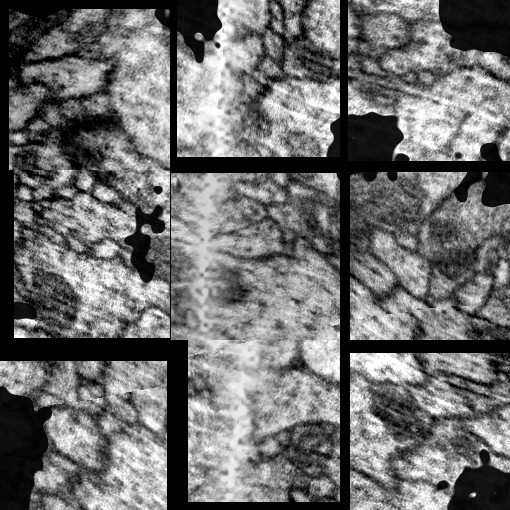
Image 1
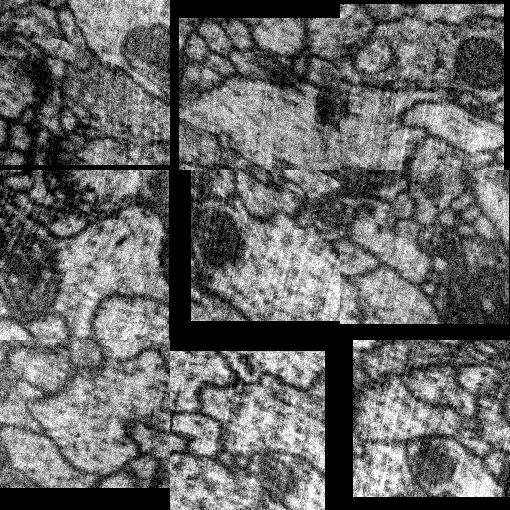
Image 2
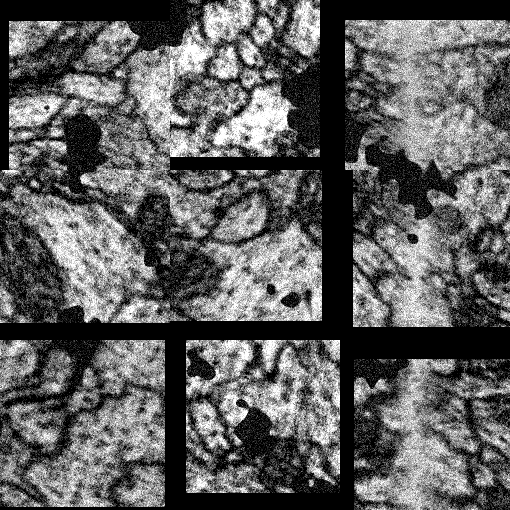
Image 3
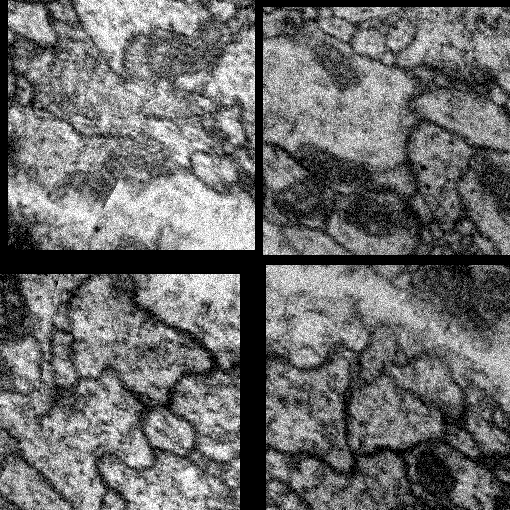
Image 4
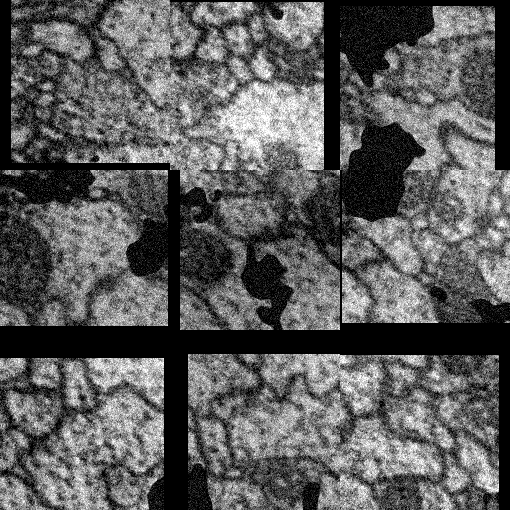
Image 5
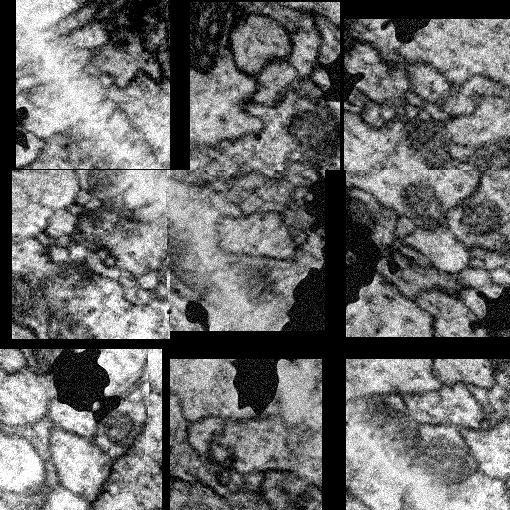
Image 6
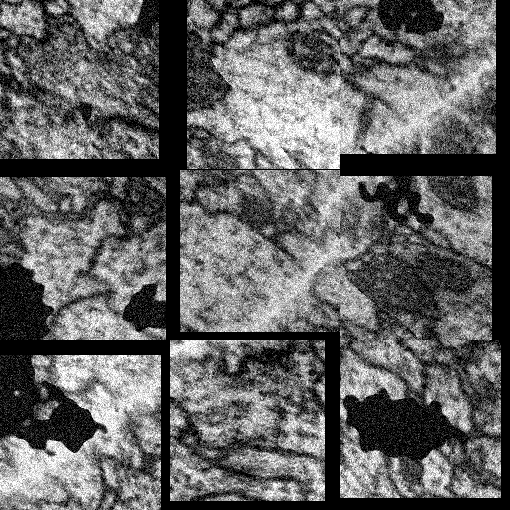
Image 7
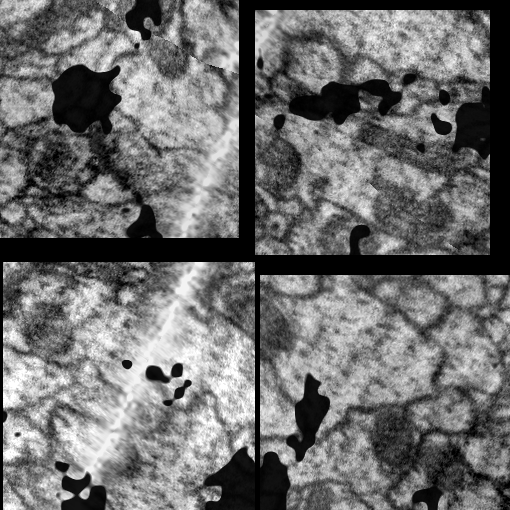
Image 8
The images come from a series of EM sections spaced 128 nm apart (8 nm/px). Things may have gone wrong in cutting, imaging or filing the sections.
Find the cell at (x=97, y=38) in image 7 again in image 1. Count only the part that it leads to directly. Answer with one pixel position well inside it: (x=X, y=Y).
(x=184, y=60)

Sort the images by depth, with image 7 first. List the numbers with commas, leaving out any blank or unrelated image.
7, 4, 2, 5, 3, 1, 8, 6

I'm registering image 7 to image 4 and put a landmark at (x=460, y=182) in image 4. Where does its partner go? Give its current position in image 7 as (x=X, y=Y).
(x=428, y=191)

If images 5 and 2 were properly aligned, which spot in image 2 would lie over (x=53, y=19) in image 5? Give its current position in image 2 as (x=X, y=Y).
(x=35, y=12)

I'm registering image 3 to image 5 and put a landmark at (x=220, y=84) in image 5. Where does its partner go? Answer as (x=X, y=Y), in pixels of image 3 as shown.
(x=223, y=80)

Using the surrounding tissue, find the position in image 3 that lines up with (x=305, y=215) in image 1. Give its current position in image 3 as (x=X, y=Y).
(x=308, y=192)

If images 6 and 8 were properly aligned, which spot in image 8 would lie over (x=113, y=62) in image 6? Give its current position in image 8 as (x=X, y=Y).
(x=100, y=58)

